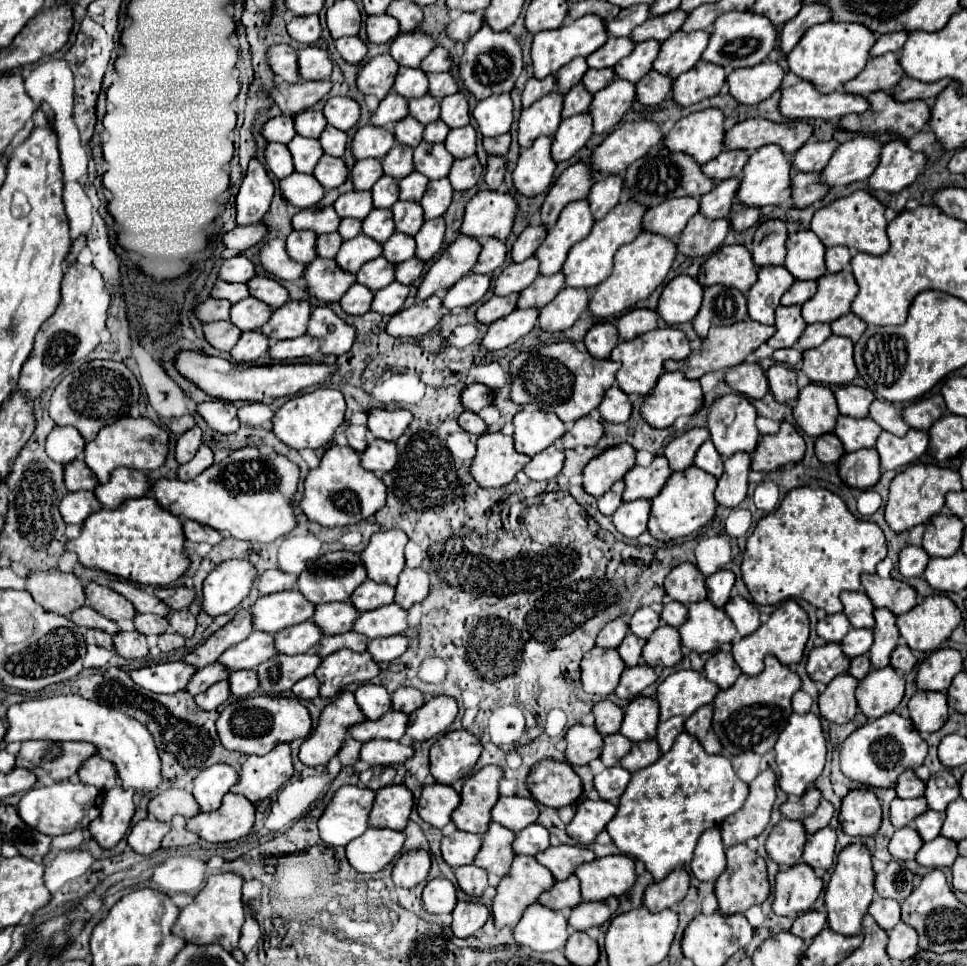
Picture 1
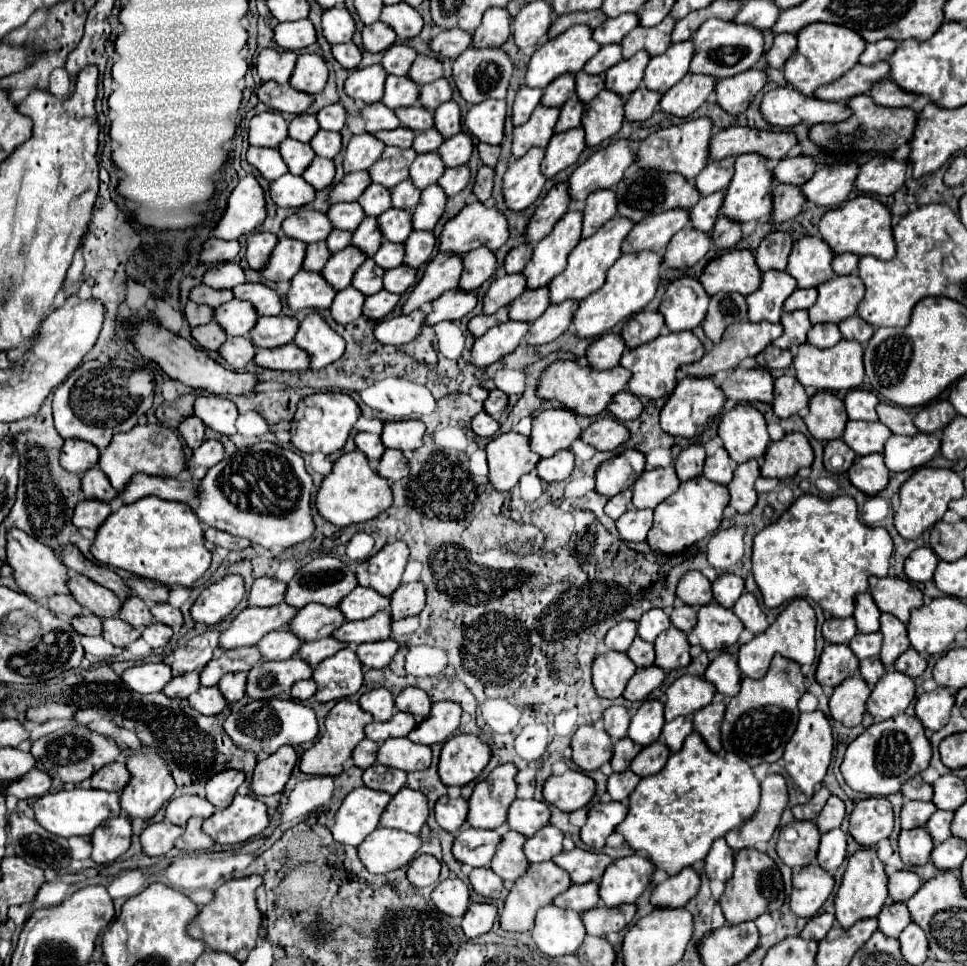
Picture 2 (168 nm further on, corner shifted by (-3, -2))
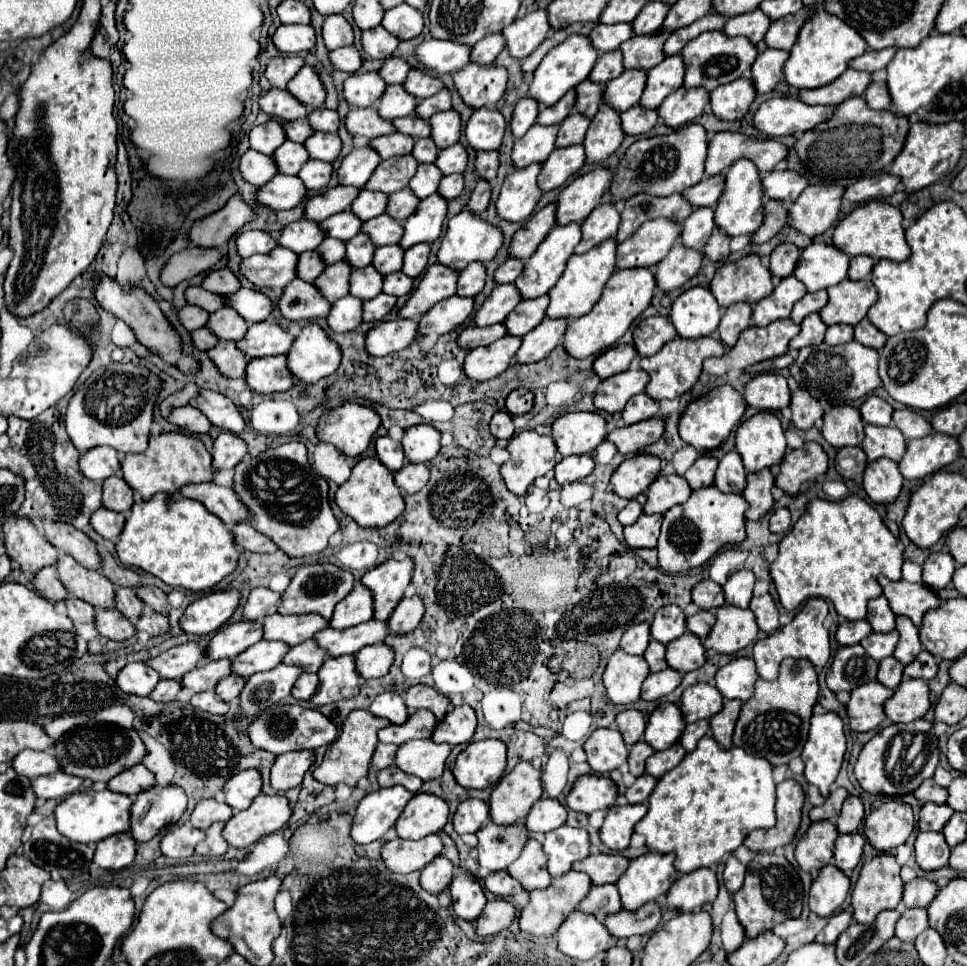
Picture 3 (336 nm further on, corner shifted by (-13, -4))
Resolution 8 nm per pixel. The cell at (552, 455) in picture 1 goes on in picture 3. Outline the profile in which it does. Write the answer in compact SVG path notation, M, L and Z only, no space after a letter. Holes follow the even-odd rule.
M569 456L563 458L557 466L555 466L555 480L557 484L571 484L577 480L587 478L595 468L595 460L591 456Z

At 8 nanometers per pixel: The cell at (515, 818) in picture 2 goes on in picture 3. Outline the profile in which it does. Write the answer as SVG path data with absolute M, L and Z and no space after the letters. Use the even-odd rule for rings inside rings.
M537 800L525 820L527 824L527 830L531 834L535 832L549 832L549 830L555 830L559 826L563 826L567 820L567 808L559 802L559 800Z

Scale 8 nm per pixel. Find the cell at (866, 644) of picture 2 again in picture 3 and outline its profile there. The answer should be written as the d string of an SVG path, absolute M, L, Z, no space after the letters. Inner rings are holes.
M893 630L889 634L875 634L873 632L871 636L867 636L861 642L861 646L867 650L867 654L871 658L875 658L879 662L879 660L883 660L887 656L893 656L893 650L897 646L897 640L899 640L899 632L897 630Z

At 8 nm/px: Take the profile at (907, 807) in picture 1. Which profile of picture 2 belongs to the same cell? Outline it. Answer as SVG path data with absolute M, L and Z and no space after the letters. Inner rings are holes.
M907 800L901 808L901 828L917 828L925 826L927 820L935 814L933 802L911 802Z

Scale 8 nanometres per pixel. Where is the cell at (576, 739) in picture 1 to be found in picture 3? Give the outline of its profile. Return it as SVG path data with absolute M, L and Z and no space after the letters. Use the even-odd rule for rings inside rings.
M597 728L585 742L585 752L589 758L589 766L599 772L607 774L619 768L627 760L627 748L619 730L611 728Z

